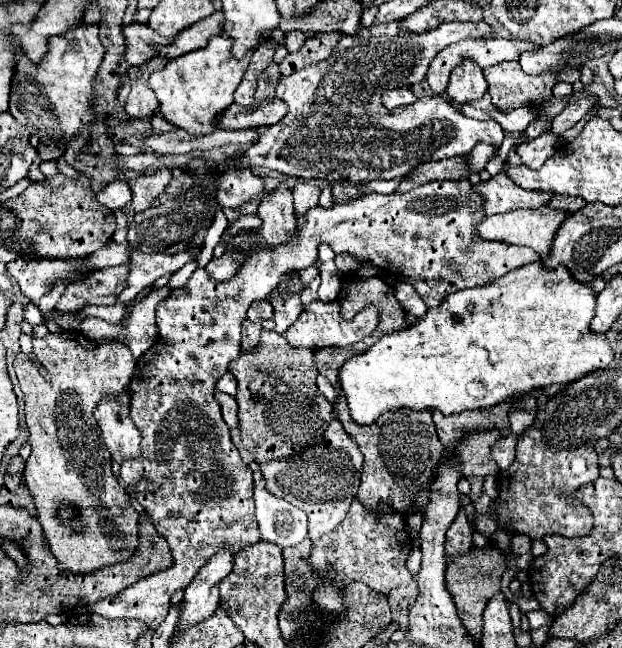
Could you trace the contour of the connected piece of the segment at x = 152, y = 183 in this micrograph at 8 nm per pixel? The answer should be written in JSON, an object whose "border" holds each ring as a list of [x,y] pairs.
{"border":[[[162,168],[162,170],[150,174],[146,178],[138,176],[138,178],[132,178],[132,182],[128,182],[132,188],[132,194],[134,194],[130,208],[124,212],[128,218],[128,224],[134,220],[134,216],[138,212],[148,210],[154,204],[154,200],[164,192],[164,186],[170,180],[172,180],[172,172],[168,168]]]}

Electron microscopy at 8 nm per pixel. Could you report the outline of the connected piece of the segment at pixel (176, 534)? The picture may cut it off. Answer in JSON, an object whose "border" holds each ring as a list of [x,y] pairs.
{"border":[[[468,180],[456,182],[430,182],[418,186],[404,194],[368,194],[350,204],[336,204],[330,210],[320,206],[308,212],[306,226],[298,230],[298,236],[290,238],[288,244],[278,248],[254,248],[240,266],[238,274],[228,282],[216,284],[204,268],[198,268],[186,286],[172,290],[170,298],[160,302],[156,308],[158,340],[150,350],[146,350],[138,362],[134,376],[128,384],[130,410],[136,428],[142,434],[142,456],[134,460],[122,460],[120,464],[120,484],[130,492],[134,482],[150,480],[158,488],[152,494],[136,494],[134,498],[144,506],[146,514],[152,518],[158,534],[162,534],[172,550],[174,566],[162,572],[156,572],[148,578],[138,580],[130,588],[124,588],[114,598],[104,598],[92,606],[94,614],[100,614],[110,620],[120,618],[138,618],[144,620],[150,628],[158,628],[170,608],[170,598],[176,590],[186,588],[198,570],[206,564],[210,556],[222,544],[230,544],[234,550],[242,550],[260,540],[258,522],[254,516],[254,484],[252,470],[242,462],[236,446],[230,440],[230,428],[222,420],[220,406],[214,398],[214,388],[220,376],[228,372],[228,364],[240,354],[240,328],[246,320],[246,312],[254,300],[264,300],[272,288],[278,286],[282,274],[290,270],[302,270],[314,264],[314,250],[320,242],[332,246],[336,254],[350,254],[362,264],[372,264],[402,282],[412,284],[422,296],[428,308],[436,308],[442,300],[458,290],[486,286],[496,278],[516,270],[524,264],[538,262],[540,256],[532,248],[510,246],[502,242],[482,240],[476,232],[476,226],[486,218],[482,210],[482,198],[472,190]]]}

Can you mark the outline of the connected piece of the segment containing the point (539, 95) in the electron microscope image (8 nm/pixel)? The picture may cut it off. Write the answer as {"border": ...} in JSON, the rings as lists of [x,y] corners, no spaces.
{"border":[[[500,62],[496,66],[490,66],[490,68],[484,68],[484,78],[488,82],[488,92],[492,96],[492,104],[504,112],[510,112],[514,108],[520,108],[520,106],[530,106],[530,104],[544,104],[552,98],[552,88],[558,84],[558,82],[576,82],[580,78],[580,70],[578,68],[564,68],[560,72],[554,72],[554,70],[546,70],[538,76],[530,76],[530,74],[524,74],[520,64],[518,62]]]}

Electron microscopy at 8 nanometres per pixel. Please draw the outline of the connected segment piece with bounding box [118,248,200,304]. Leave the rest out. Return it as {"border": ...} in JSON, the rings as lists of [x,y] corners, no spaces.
{"border":[[[200,248],[188,250],[188,252],[178,252],[178,254],[162,254],[162,252],[154,252],[154,254],[144,254],[140,250],[132,250],[132,260],[130,260],[130,276],[128,276],[128,288],[118,296],[118,302],[134,302],[138,298],[138,294],[150,286],[152,282],[156,282],[162,276],[168,276],[176,270],[180,270],[186,262],[196,260]]]}

